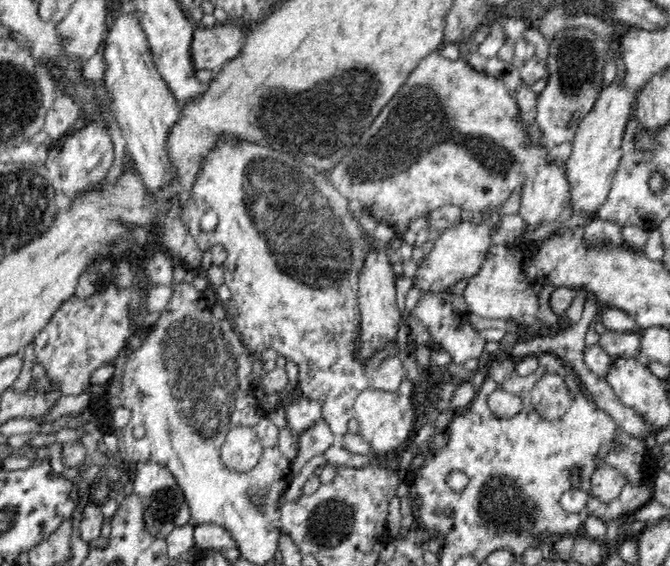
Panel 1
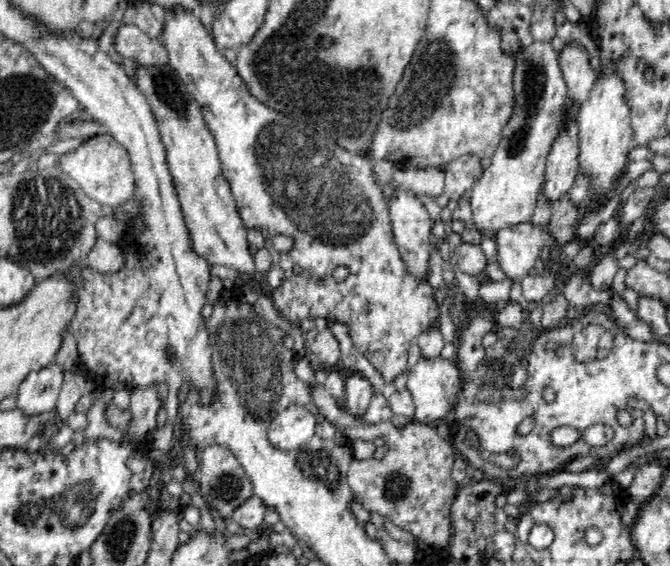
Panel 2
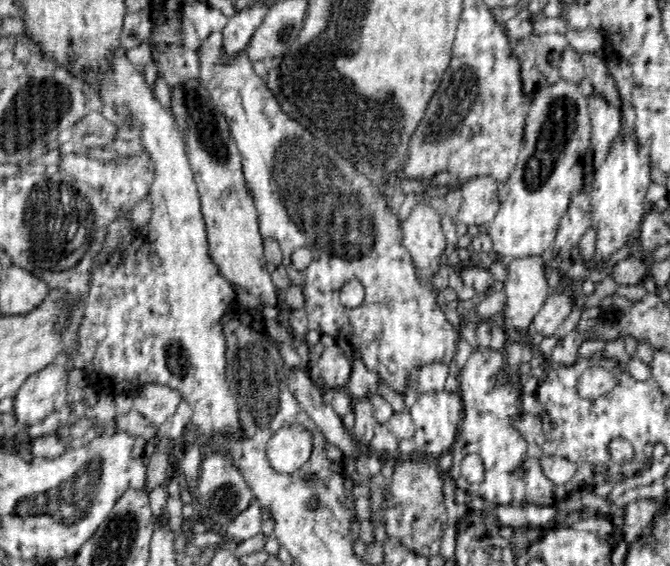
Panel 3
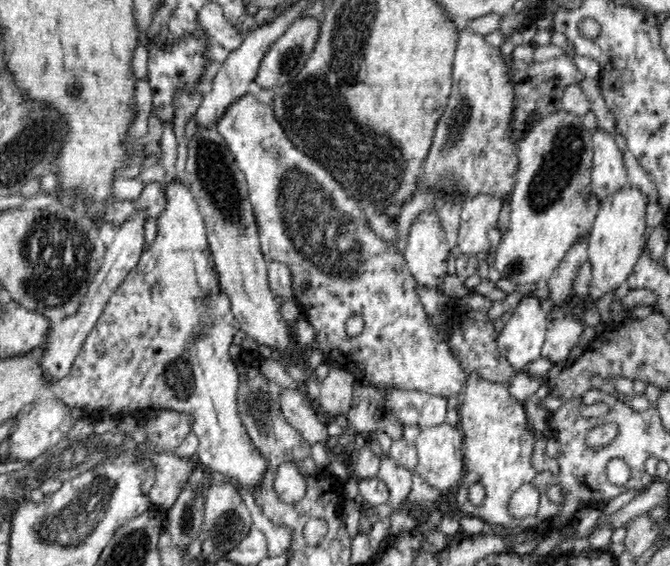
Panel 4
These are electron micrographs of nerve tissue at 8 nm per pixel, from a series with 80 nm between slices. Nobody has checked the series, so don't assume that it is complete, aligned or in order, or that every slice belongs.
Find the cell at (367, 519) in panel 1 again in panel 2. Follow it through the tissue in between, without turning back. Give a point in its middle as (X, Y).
(413, 485)

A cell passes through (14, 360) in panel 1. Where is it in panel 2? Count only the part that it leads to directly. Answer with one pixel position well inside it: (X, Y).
(39, 395)

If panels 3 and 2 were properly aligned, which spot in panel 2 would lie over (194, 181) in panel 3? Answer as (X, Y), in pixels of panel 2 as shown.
(177, 170)

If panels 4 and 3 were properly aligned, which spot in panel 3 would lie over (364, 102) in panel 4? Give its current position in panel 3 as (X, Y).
(363, 74)

